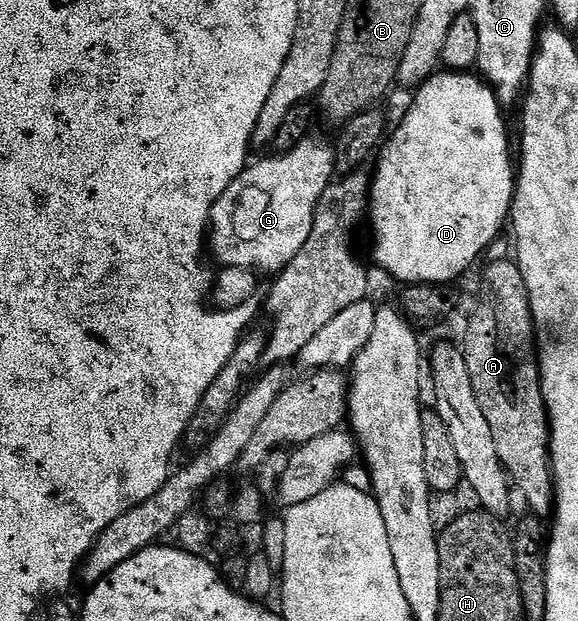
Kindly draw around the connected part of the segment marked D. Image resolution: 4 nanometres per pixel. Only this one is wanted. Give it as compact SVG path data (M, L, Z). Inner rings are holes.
M437 72L431 78L427 78L425 82L415 91L416 99L412 102L412 107L404 114L404 119L400 122L400 127L396 131L391 131L390 137L383 143L382 149L379 151L378 159L380 163L376 166L376 175L373 173L370 178L370 226L372 222L372 230L376 233L376 262L389 274L392 278L397 278L398 281L404 282L403 284L452 284L455 278L460 278L476 261L480 258L480 253L495 240L500 234L500 229L506 226L512 213L512 198L516 195L516 176L517 171L514 169L514 154L508 151L508 126L504 123L502 107L496 98L496 92L492 89L491 85L483 77L477 76L472 72Z

